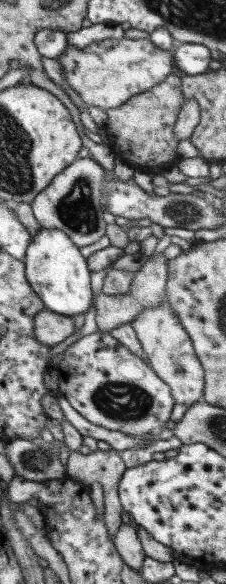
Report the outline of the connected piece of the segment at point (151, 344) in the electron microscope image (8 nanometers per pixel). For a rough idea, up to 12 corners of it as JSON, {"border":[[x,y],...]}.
{"border":[[169,302],[129,322],[176,405],[203,397],[203,369]]}

